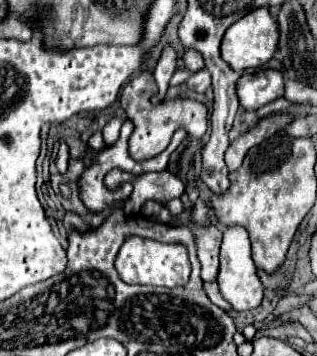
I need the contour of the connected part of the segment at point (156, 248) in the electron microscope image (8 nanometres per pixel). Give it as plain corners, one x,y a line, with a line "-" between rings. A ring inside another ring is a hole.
139,236
127,238
127,242
121,246
121,250
117,254
115,268
127,284
165,288
175,288
175,286
187,284
189,274
191,274
189,254
183,244
163,244
163,242
147,240
147,238
139,238

